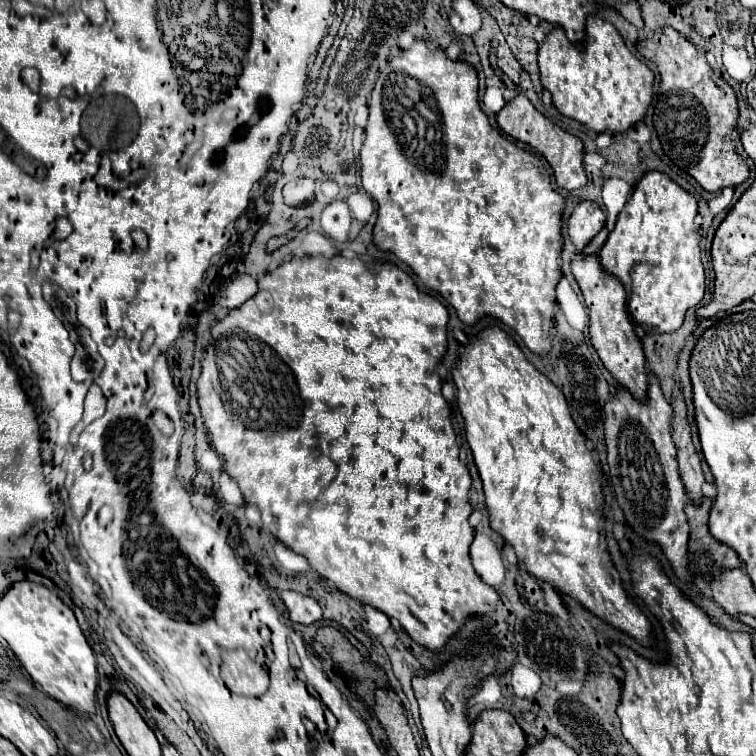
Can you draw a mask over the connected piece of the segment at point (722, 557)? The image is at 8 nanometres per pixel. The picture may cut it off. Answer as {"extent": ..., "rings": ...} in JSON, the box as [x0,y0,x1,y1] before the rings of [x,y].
{"extent":[685,497,741,583],"rings":[[[703,497],[703,501],[699,505],[687,503],[687,507],[685,507],[689,527],[691,527],[689,569],[695,579],[705,581],[705,583],[719,577],[719,573],[723,569],[741,567],[741,559],[737,557],[737,553],[731,547],[719,543],[709,533],[707,521],[709,521],[711,503],[713,501],[709,497]]]}

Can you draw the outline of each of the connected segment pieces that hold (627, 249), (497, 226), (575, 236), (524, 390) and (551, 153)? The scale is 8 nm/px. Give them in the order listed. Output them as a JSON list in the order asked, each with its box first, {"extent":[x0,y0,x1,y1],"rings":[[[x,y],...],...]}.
[{"extent":[599,171,705,333],"rings":[[[659,171],[647,173],[647,177],[643,177],[643,181],[639,181],[639,185],[635,187],[631,199],[629,199],[627,205],[623,207],[623,213],[619,213],[619,219],[617,219],[617,223],[615,223],[615,229],[609,233],[603,249],[599,251],[599,261],[601,261],[603,271],[611,273],[613,277],[617,277],[617,279],[623,283],[623,287],[625,287],[625,291],[627,291],[627,297],[629,297],[629,315],[631,315],[633,323],[653,327],[655,331],[661,331],[661,333],[673,333],[673,331],[677,331],[677,329],[681,327],[687,309],[699,305],[699,301],[703,299],[703,295],[705,295],[705,271],[703,271],[701,253],[699,253],[699,237],[697,237],[697,229],[699,229],[699,227],[697,227],[695,221],[693,221],[695,215],[697,215],[697,201],[695,201],[695,197],[689,195],[689,193],[687,193],[685,189],[681,189],[675,181],[671,181],[665,173],[659,173]]]},{"extent":[361,41,565,355],"rings":[[[415,41],[411,49],[403,51],[399,57],[393,57],[385,71],[379,73],[377,83],[371,93],[369,103],[369,123],[365,129],[365,143],[361,149],[361,183],[365,191],[379,203],[379,217],[373,231],[373,241],[381,251],[389,251],[407,263],[413,273],[433,291],[441,293],[443,299],[455,307],[459,319],[465,325],[475,325],[483,317],[499,319],[503,325],[511,327],[521,341],[537,355],[547,355],[551,351],[551,329],[555,317],[555,287],[561,279],[561,251],[563,251],[563,237],[561,237],[561,215],[565,209],[565,199],[551,189],[549,173],[543,173],[543,163],[537,155],[519,149],[517,145],[509,143],[501,133],[497,133],[491,125],[487,115],[481,111],[477,101],[477,73],[471,65],[463,61],[451,61],[445,51],[429,51],[425,41]]]},{"extent":[569,201,605,251],"rings":[[[581,201],[569,217],[569,237],[577,251],[583,251],[591,239],[603,229],[605,213],[593,201]]]},{"extent":[453,327,651,647],"rings":[[[499,327],[485,329],[465,347],[465,355],[457,361],[453,377],[467,441],[483,481],[491,529],[513,547],[519,561],[525,563],[525,569],[535,579],[551,585],[557,593],[577,599],[589,613],[647,647],[651,643],[651,623],[639,605],[629,599],[607,551],[603,535],[603,487],[595,473],[597,465],[585,437],[575,427],[561,389],[539,373]]]},{"extent":[497,95,587,189],"rings":[[[517,95],[515,99],[511,99],[499,113],[497,113],[497,125],[511,135],[513,139],[527,143],[529,147],[533,147],[537,153],[541,153],[547,163],[553,169],[555,181],[561,189],[581,189],[583,185],[587,185],[587,177],[585,177],[585,169],[583,169],[583,143],[581,139],[577,139],[575,135],[565,133],[561,127],[557,127],[555,123],[551,123],[549,119],[545,119],[531,103],[525,95]]]}]

